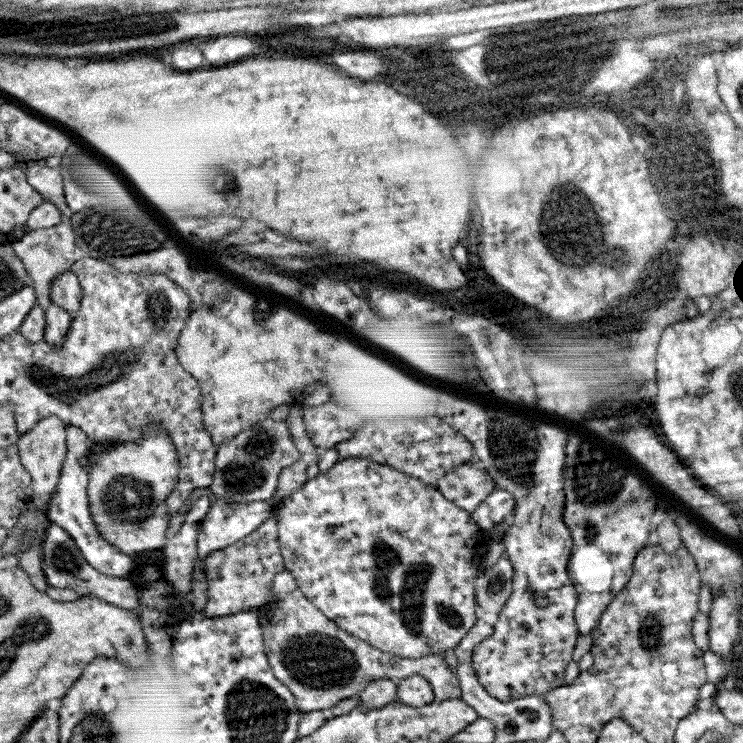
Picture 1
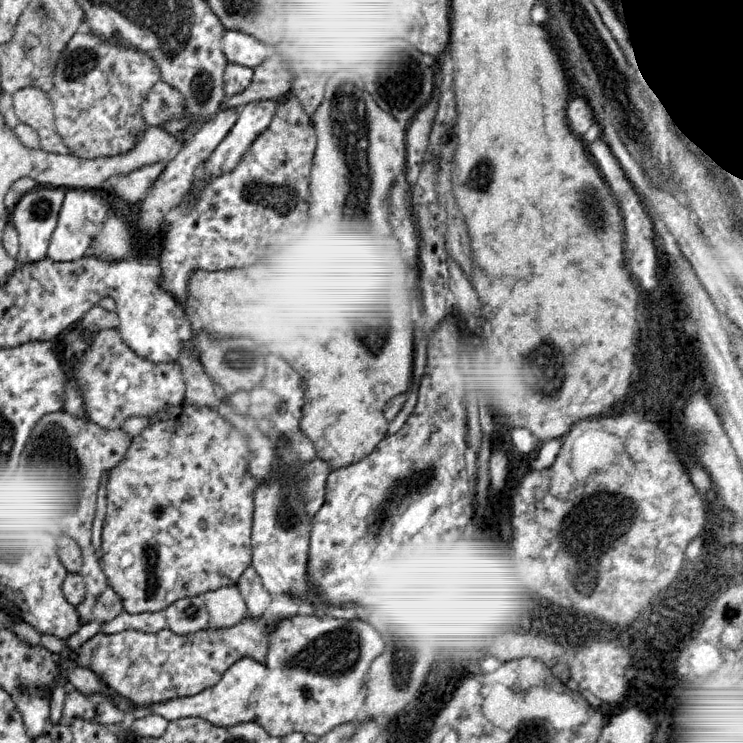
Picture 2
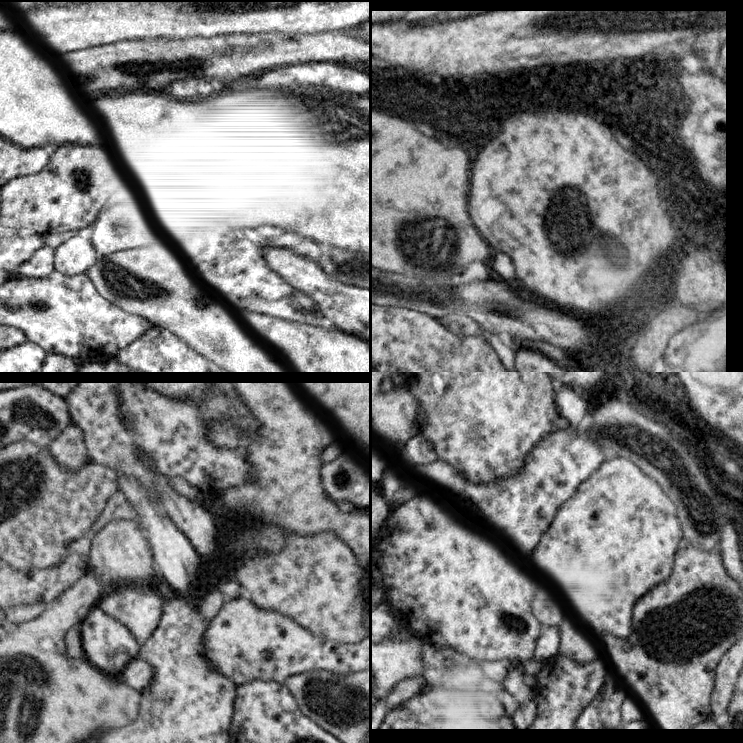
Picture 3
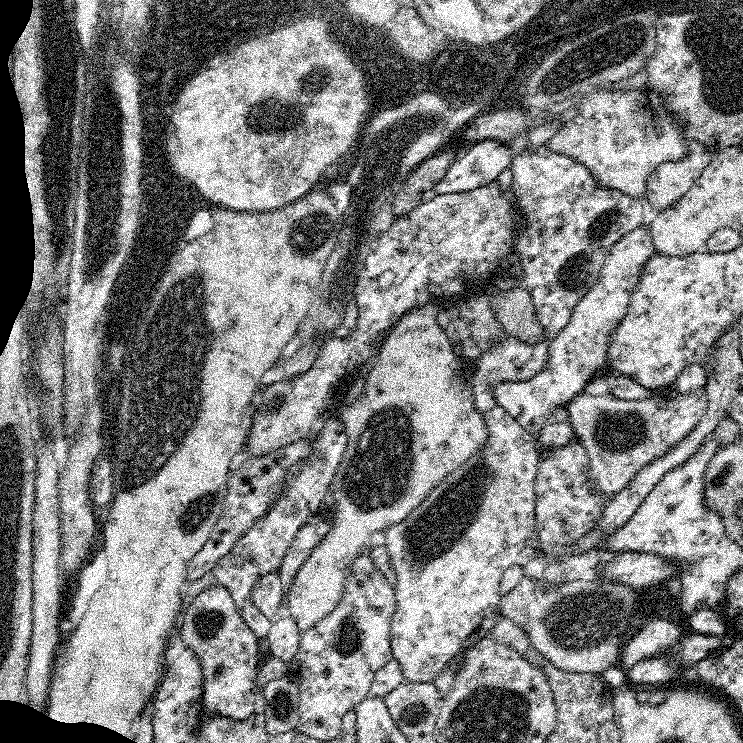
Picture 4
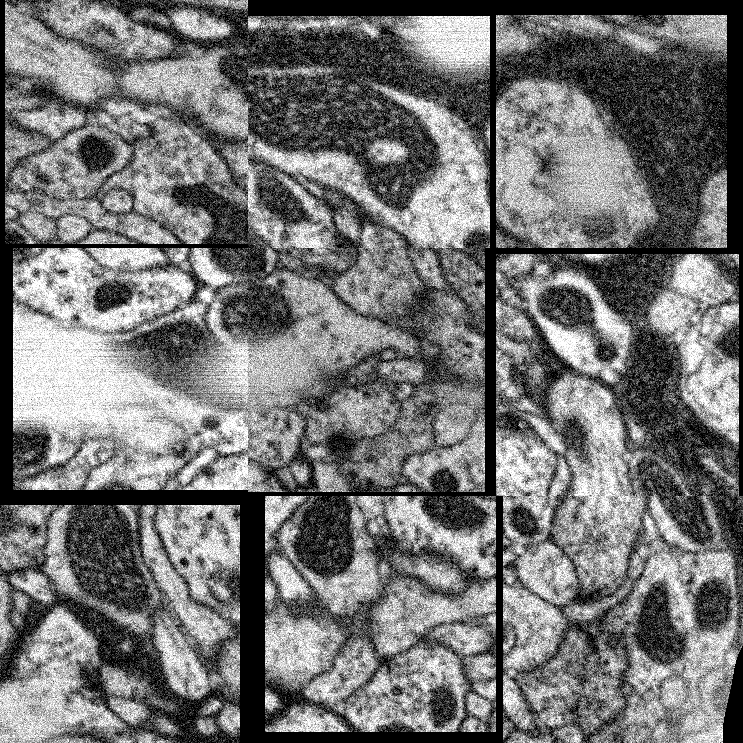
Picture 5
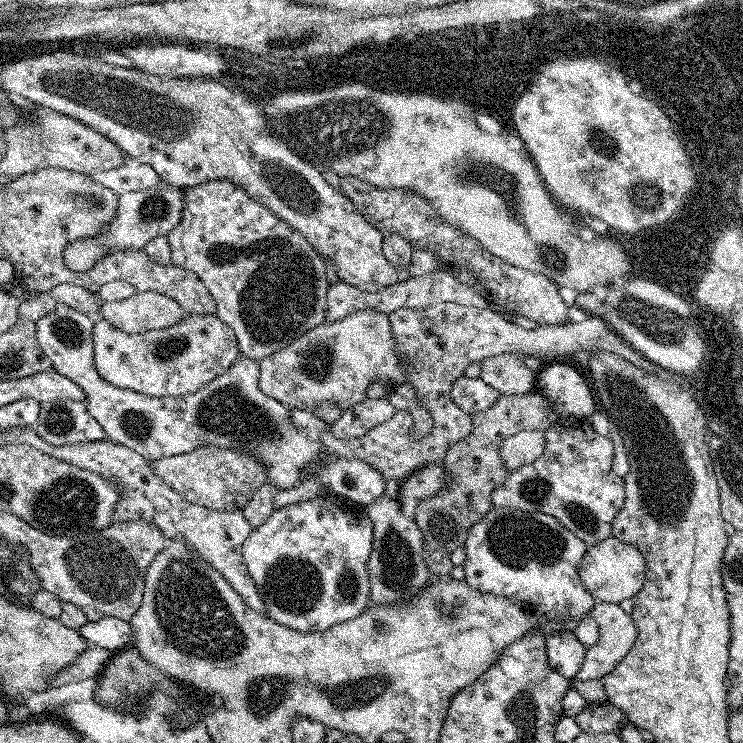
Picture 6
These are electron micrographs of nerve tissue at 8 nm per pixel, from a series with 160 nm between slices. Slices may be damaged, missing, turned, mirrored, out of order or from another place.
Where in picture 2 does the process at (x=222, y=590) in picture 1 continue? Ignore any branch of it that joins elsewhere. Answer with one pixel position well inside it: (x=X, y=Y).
(x=117, y=384)

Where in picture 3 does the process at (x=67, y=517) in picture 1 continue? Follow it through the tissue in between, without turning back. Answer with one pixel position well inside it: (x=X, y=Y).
(x=141, y=608)

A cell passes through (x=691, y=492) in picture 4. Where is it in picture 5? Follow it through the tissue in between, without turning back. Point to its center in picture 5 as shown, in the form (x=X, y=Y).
(x=209, y=527)

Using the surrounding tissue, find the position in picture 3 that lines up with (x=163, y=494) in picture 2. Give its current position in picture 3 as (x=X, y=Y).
(x=429, y=577)

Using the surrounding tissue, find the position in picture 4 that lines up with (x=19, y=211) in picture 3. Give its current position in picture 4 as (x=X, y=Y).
(x=232, y=694)

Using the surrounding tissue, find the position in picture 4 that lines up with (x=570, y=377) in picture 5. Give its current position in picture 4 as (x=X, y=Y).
(x=462, y=143)

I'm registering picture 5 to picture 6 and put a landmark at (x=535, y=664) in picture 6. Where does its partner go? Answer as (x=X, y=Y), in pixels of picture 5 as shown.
(x=458, y=639)

